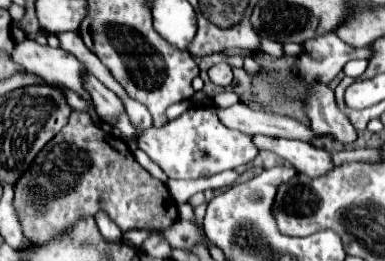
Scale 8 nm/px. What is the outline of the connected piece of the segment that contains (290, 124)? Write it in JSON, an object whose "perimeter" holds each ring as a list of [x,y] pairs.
{"perimeter":[[[233,104],[225,110],[217,108],[217,116],[227,128],[241,130],[251,136],[265,134],[265,136],[277,136],[277,138],[303,140],[303,142],[311,142],[313,138],[319,138],[317,134],[313,134],[313,128],[309,124],[301,124],[291,116],[253,112],[245,104]]]}

